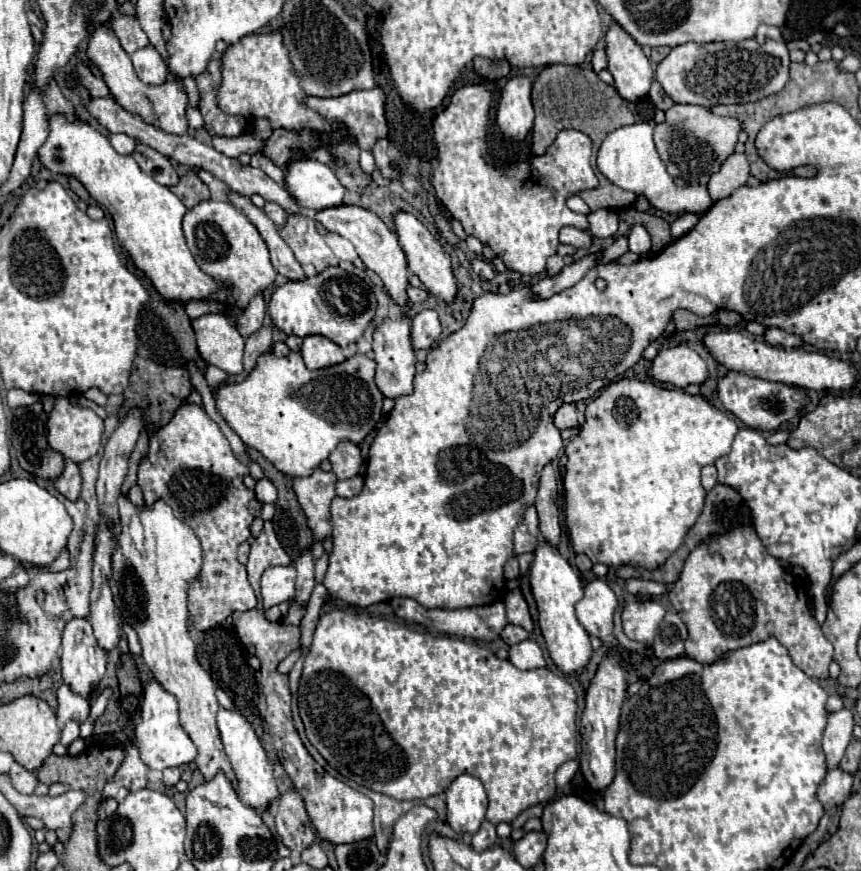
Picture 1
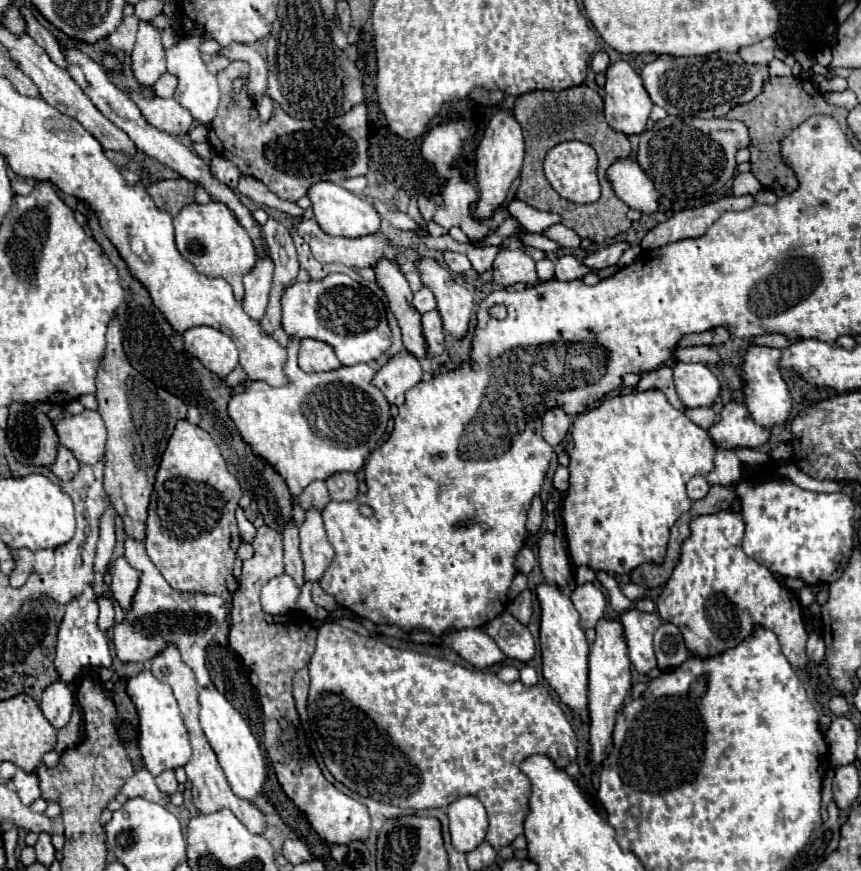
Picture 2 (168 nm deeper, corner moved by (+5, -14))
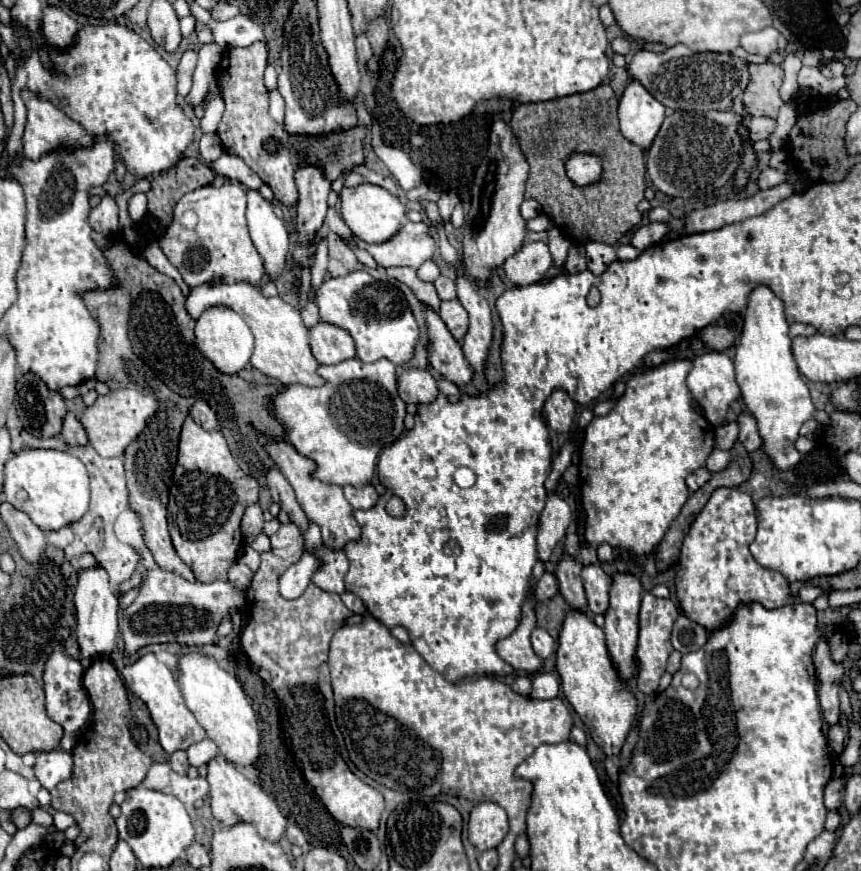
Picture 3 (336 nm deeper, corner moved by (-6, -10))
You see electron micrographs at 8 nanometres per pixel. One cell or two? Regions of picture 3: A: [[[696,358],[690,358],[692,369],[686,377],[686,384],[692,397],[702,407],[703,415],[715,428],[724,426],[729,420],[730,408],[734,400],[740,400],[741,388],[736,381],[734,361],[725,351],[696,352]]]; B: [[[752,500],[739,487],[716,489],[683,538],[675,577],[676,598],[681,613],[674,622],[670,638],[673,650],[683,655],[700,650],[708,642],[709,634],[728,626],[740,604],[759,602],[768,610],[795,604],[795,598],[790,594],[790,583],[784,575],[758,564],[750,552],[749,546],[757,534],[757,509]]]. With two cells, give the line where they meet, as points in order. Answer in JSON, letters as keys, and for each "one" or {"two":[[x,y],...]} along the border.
{"A":"one","B":{"two":[[681,613],[699,623],[709,633]]}}

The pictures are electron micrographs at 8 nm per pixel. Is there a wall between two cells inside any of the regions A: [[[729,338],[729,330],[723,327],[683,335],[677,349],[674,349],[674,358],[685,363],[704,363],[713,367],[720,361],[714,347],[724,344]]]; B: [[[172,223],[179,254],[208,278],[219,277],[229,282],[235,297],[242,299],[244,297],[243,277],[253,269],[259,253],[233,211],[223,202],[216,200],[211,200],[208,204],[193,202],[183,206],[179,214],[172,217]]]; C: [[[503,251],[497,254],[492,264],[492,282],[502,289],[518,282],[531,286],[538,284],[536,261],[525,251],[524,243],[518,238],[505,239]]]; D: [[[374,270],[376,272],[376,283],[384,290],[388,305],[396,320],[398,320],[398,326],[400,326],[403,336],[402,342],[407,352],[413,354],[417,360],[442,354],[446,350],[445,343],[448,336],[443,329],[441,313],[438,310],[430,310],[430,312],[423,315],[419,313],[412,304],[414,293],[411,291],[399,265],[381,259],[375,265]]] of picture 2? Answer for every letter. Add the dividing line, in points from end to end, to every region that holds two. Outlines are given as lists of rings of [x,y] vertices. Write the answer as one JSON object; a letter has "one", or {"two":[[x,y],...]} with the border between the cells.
{"A":{"two":[[678,346],[708,345],[713,347]]},"B":"one","C":"one","D":{"two":[[422,315],[422,334],[430,355]]}}

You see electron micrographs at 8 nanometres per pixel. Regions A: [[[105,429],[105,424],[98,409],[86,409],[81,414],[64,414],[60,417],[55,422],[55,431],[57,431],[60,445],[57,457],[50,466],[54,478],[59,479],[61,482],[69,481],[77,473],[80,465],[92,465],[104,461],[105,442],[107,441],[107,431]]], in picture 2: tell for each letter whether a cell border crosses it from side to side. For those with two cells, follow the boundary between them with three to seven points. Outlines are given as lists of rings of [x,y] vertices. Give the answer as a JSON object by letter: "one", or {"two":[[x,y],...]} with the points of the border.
{"A":{"two":[[60,445],[64,445],[80,464]]}}

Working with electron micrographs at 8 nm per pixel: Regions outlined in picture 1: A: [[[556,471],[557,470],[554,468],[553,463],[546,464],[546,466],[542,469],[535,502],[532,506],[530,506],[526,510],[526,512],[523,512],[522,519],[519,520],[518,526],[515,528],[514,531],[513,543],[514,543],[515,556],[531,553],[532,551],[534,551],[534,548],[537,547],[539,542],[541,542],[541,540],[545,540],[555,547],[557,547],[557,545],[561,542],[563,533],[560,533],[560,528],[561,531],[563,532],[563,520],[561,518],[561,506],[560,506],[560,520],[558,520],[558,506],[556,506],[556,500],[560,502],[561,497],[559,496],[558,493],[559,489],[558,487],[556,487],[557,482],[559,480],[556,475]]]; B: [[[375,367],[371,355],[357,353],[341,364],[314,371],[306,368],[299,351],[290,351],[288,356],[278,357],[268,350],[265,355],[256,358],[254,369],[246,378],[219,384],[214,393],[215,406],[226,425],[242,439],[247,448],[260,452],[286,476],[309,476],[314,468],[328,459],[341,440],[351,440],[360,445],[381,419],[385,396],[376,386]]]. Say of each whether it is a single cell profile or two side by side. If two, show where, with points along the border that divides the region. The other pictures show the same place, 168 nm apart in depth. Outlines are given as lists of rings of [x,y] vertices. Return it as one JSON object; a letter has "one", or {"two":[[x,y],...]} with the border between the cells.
{"A":{"two":[[534,505],[538,520],[538,530],[542,539]]},"B":"one"}

